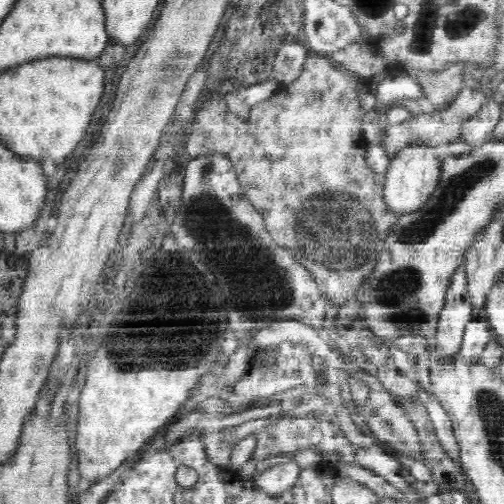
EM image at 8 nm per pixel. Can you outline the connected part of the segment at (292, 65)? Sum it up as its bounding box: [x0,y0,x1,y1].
[273,42,310,85]

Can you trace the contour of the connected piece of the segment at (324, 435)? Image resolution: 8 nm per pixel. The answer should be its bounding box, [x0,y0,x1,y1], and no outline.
[238,416,355,479]

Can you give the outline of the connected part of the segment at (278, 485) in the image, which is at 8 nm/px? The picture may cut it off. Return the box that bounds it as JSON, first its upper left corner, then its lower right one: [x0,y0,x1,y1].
[254,460,301,494]

